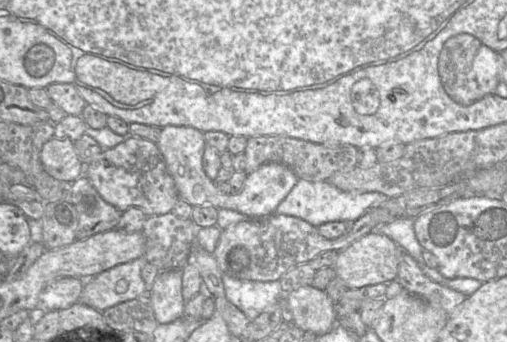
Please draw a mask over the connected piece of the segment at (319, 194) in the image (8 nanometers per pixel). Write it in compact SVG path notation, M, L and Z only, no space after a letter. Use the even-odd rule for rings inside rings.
M299 179L286 198L278 205L275 213L301 218L317 227L330 221L354 222L371 208L380 204L383 199L384 196L379 192L350 193L338 189L327 180Z

